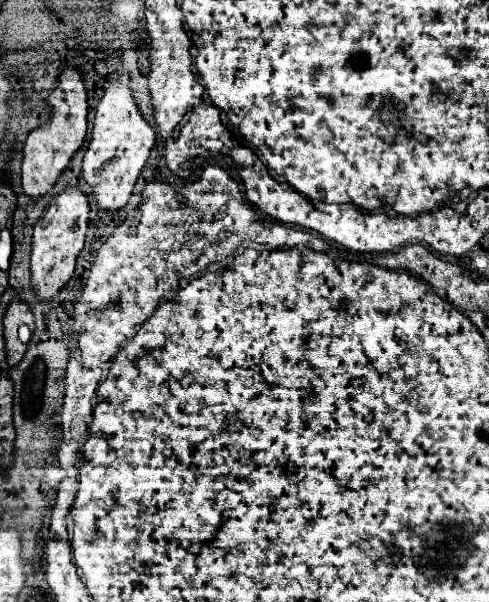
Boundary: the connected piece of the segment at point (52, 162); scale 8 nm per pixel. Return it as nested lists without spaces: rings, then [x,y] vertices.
[[[73,67],[65,69],[57,81],[55,91],[51,91],[47,105],[51,107],[53,115],[45,127],[39,127],[29,133],[25,147],[23,147],[23,193],[37,201],[43,195],[49,195],[61,173],[67,169],[71,157],[85,141],[87,131],[87,93],[83,85],[83,77]]]

